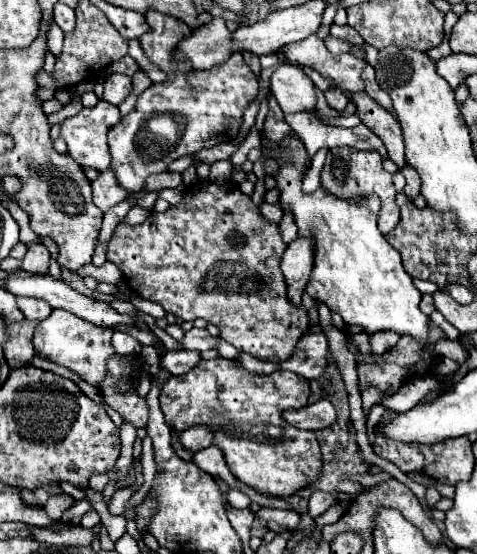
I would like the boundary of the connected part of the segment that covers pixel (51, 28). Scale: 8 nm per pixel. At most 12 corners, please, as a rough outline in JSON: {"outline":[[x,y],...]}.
{"outline":[[47,24],[47,46],[57,56],[63,46],[63,30]]}

